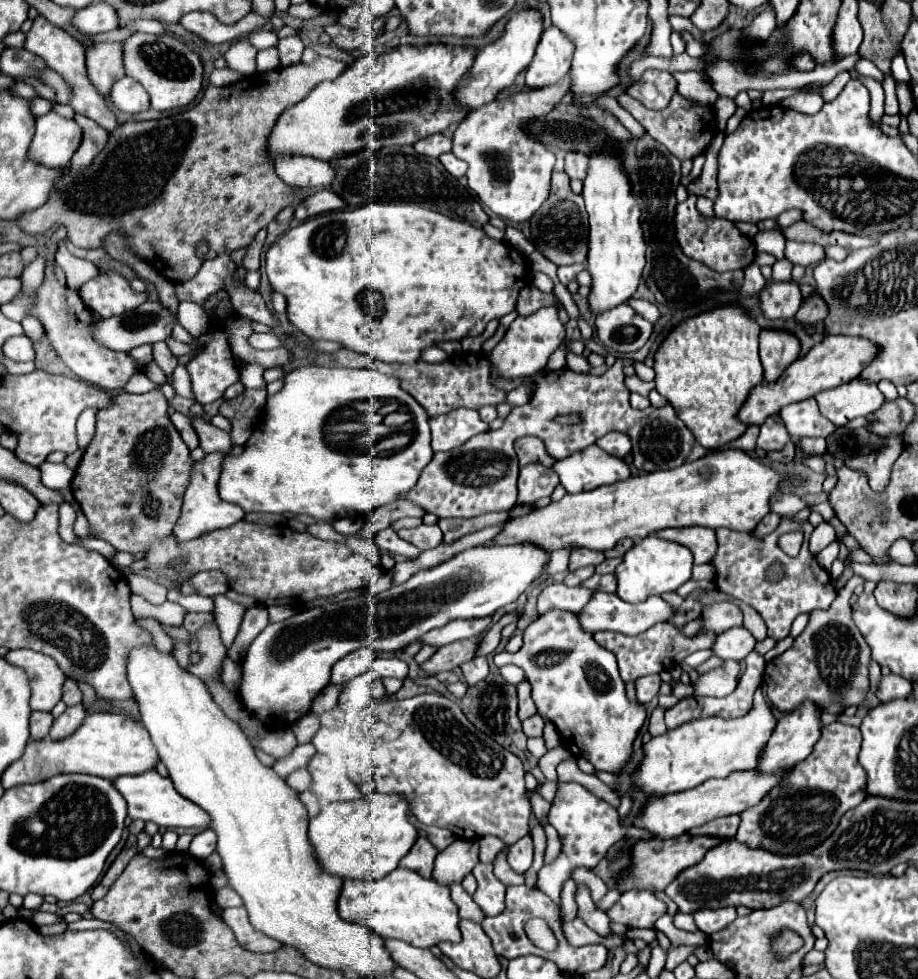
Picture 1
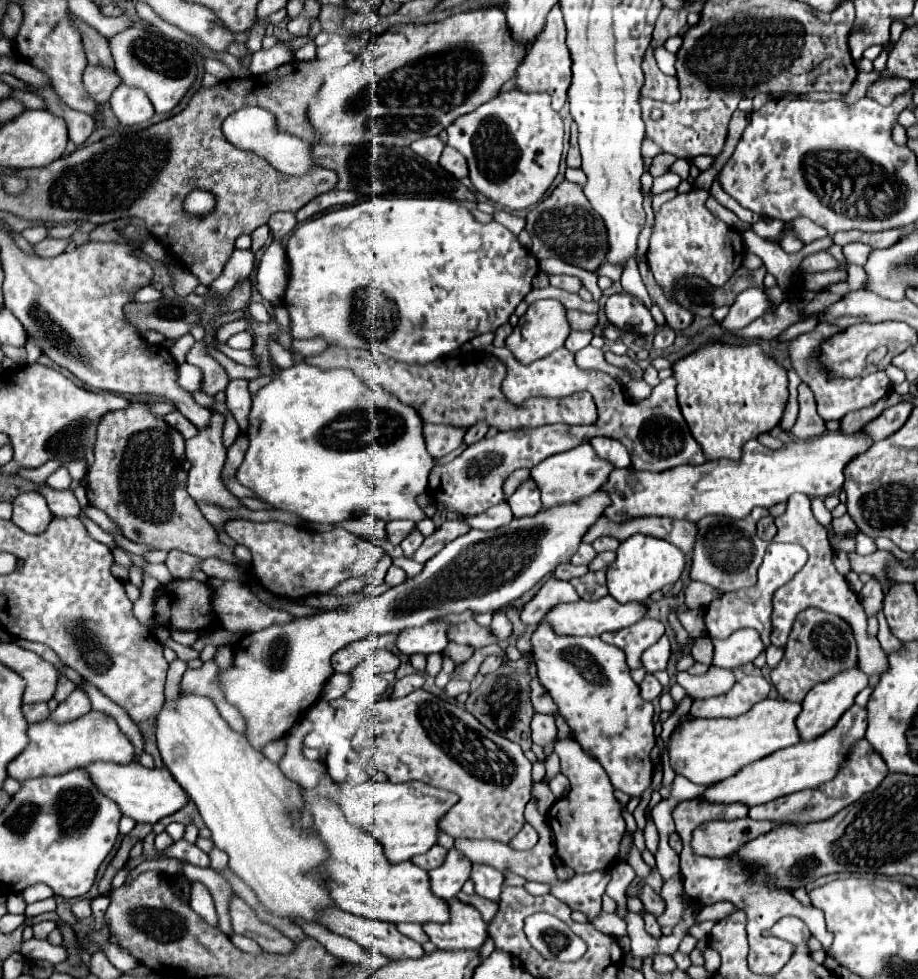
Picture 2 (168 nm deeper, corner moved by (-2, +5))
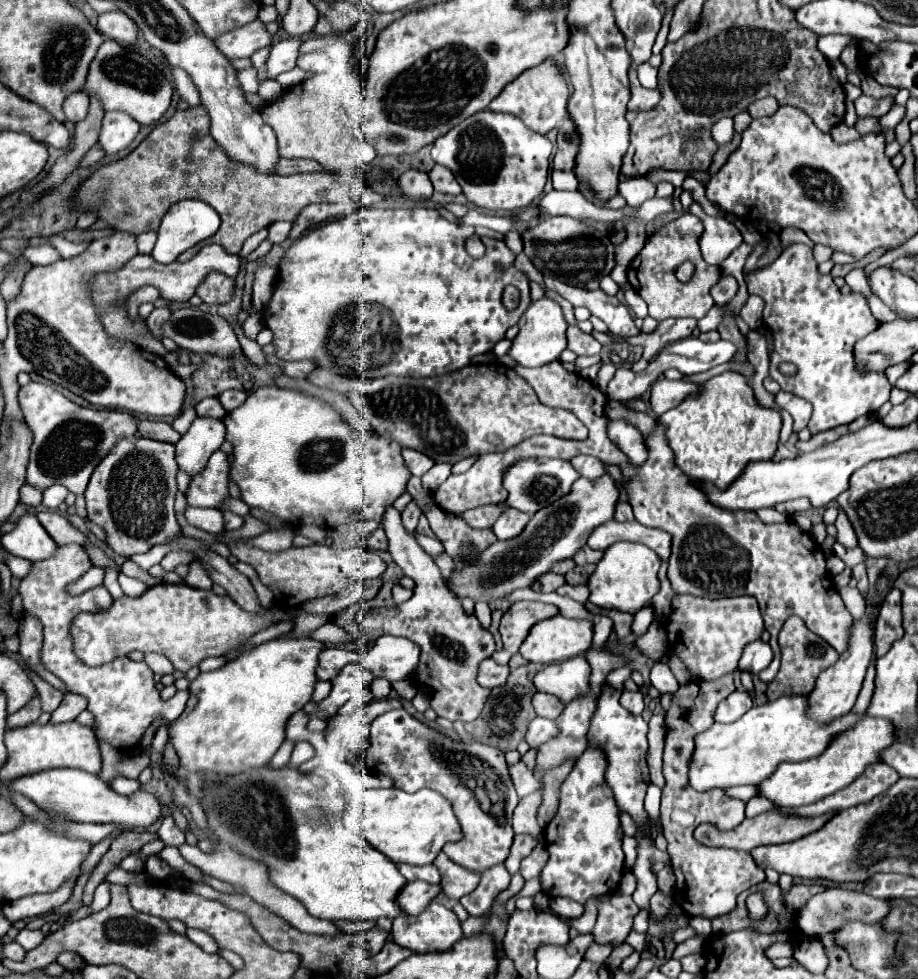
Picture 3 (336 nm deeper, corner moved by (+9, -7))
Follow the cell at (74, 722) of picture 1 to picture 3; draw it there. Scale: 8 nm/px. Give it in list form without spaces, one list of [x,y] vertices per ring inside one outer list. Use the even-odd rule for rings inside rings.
[[[66,694],[62,704],[52,712],[50,722],[52,724],[62,724],[62,722],[72,722],[76,720],[76,716],[86,710],[86,700],[78,694]]]

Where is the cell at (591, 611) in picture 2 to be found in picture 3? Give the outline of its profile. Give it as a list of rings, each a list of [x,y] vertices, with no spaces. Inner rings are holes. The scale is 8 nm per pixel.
[[[556,614],[532,626],[532,632],[520,646],[520,654],[538,664],[552,664],[576,654],[584,654],[592,642],[592,620],[574,620]]]

